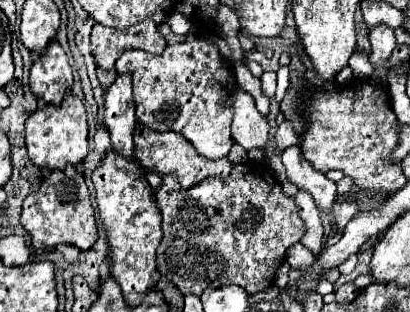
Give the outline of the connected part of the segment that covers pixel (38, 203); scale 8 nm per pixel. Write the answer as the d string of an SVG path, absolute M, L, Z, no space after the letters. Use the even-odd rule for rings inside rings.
M76 167L64 171L52 171L40 185L40 189L24 201L22 225L32 237L32 247L46 249L58 245L74 245L80 251L88 251L98 239L98 225L90 193L84 183L84 175Z

